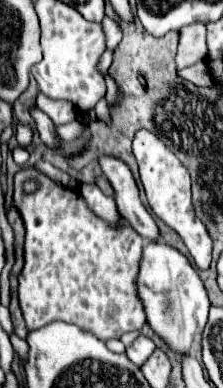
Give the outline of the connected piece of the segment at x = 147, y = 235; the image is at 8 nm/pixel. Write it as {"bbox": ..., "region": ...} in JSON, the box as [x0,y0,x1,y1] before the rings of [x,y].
{"bbox":[99,157,161,241],"region":[[[101,157],[99,163],[101,163],[105,177],[109,179],[109,183],[115,189],[115,203],[117,203],[121,217],[145,241],[161,241],[161,233],[159,233],[159,227],[157,227],[153,215],[143,207],[143,203],[139,199],[139,189],[135,185],[131,169],[115,157]]]}

